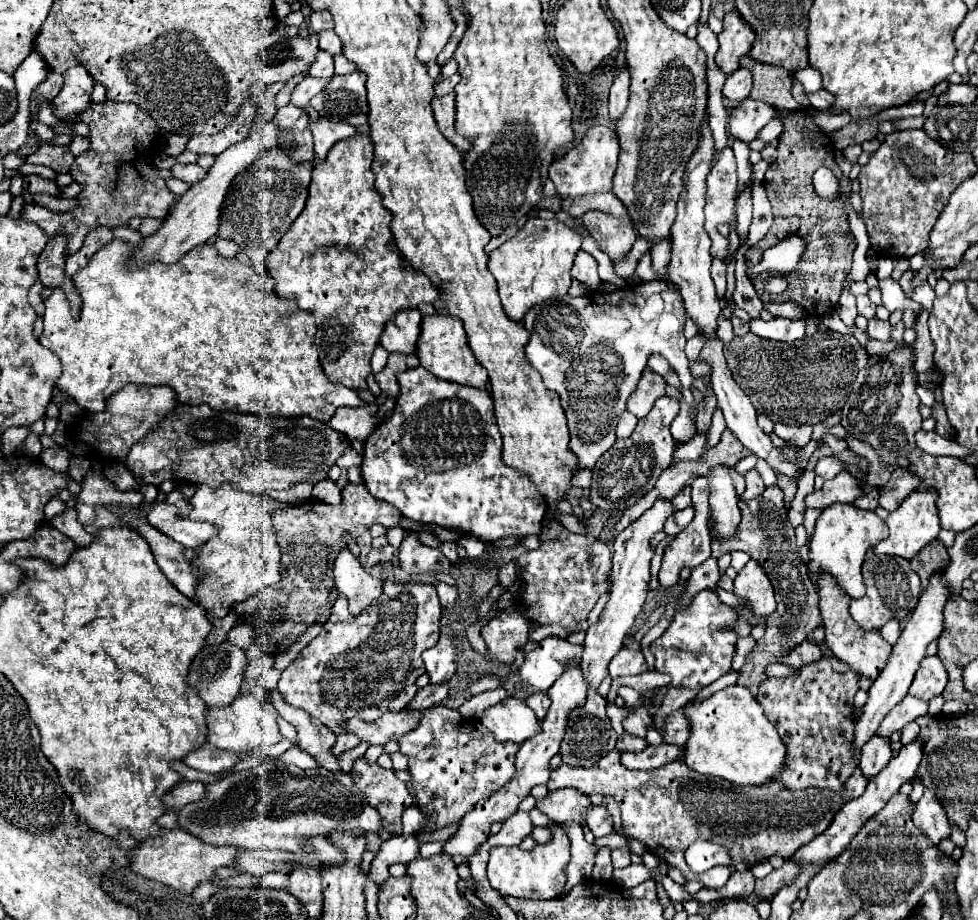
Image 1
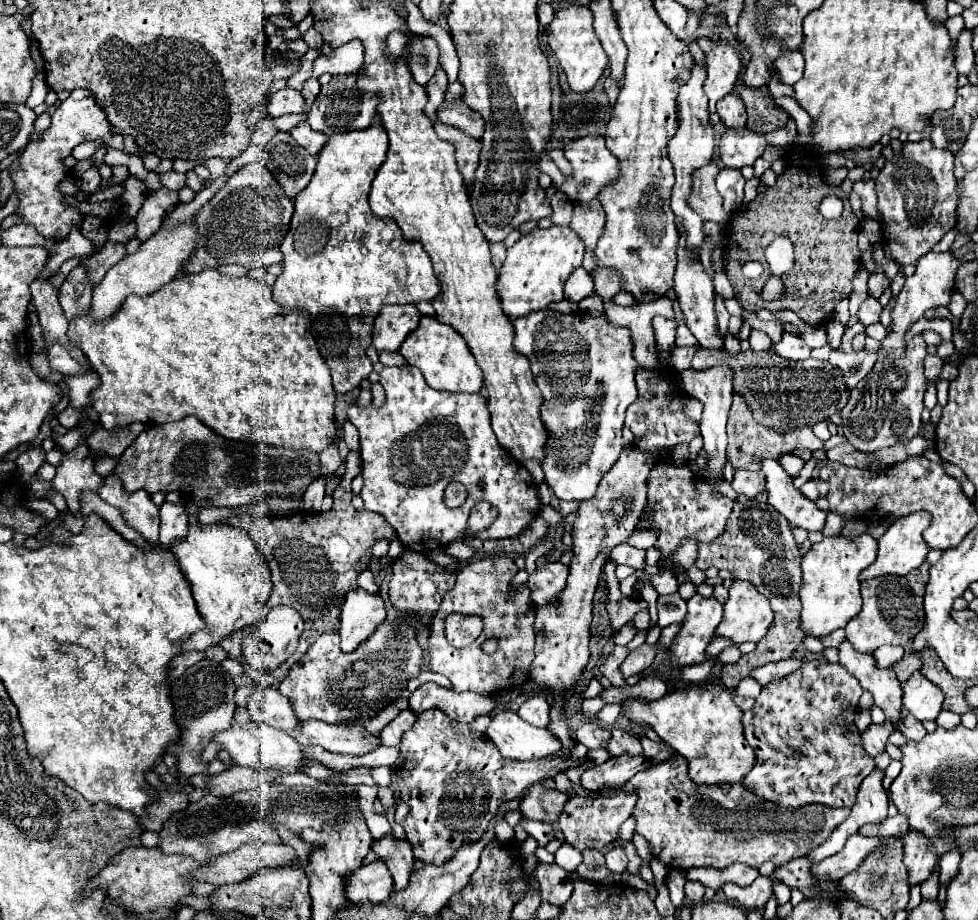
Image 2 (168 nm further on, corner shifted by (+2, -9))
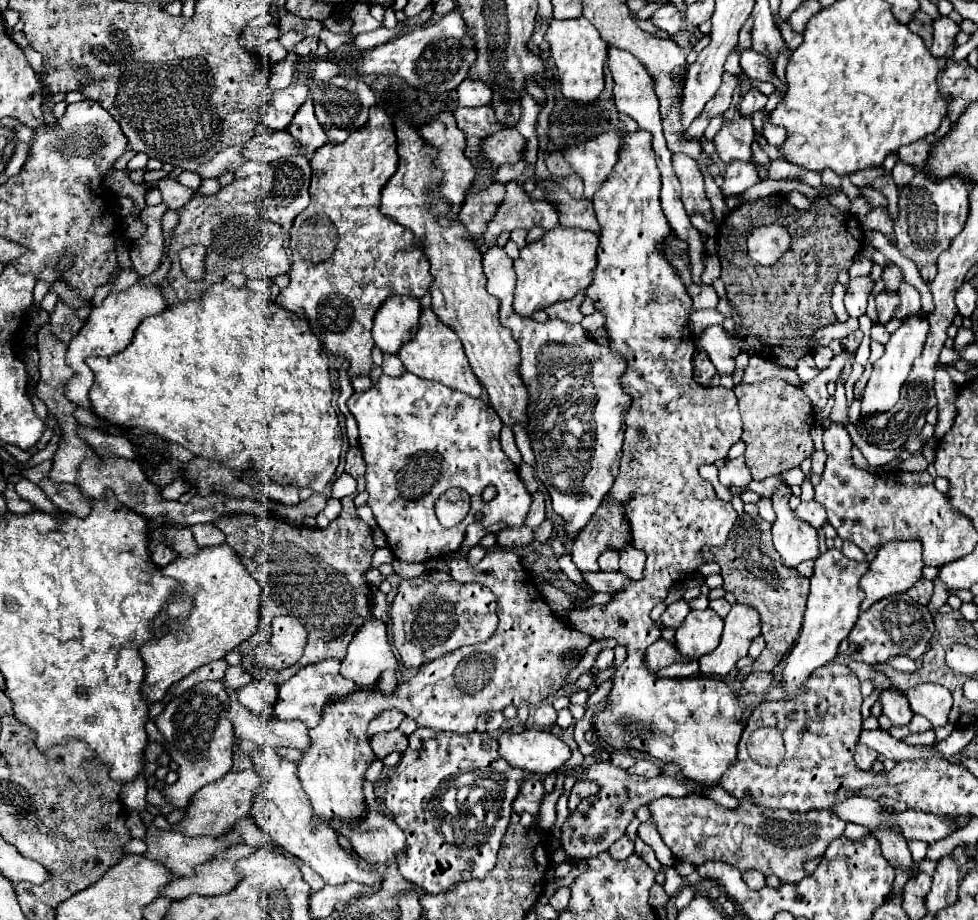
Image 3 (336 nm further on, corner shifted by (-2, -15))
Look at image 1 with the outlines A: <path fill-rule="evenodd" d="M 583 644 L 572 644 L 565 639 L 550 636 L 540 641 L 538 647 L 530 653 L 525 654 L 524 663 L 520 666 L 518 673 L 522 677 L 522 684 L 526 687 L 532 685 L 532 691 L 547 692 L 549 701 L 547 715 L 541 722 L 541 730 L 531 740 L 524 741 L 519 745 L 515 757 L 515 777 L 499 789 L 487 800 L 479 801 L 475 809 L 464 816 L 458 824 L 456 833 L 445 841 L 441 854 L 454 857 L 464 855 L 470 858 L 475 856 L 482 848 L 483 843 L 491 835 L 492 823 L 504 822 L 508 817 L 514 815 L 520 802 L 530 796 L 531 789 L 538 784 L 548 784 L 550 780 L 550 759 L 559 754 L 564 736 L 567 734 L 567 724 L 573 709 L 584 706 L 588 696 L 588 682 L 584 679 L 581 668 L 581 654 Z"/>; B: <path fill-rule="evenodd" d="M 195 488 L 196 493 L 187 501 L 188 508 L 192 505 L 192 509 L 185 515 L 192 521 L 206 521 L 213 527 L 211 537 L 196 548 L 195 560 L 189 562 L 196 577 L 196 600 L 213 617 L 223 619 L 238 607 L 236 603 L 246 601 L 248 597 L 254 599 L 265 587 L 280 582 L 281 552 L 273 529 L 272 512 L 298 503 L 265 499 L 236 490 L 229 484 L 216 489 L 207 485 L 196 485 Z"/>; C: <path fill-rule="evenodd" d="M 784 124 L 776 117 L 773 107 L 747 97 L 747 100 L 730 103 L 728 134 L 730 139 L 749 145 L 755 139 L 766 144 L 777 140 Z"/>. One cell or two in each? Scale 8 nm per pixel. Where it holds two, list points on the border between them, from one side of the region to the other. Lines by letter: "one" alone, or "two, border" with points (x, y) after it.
A: two, border (580, 664), (569, 663), (547, 691)
B: one
C: two, border (775, 116), (757, 133), (756, 138)

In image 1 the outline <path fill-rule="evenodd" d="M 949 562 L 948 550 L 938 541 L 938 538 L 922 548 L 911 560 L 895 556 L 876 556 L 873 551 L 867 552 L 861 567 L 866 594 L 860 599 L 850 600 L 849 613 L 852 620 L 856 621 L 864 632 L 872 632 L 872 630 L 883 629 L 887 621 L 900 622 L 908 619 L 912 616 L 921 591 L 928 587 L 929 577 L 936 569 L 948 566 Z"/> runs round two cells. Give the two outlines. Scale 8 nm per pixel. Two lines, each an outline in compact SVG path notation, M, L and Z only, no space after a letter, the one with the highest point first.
M938 538L922 548L913 559L909 560L911 568L920 578L921 589L928 587L929 577L933 575L936 569L945 568L949 562L948 550L945 545L938 541Z
M873 551L867 552L864 564L861 567L866 594L860 599L850 600L849 613L852 620L864 632L880 630L887 621L904 621L912 616L912 612L920 598L921 581L916 572L911 568L909 560L895 556L876 556Z

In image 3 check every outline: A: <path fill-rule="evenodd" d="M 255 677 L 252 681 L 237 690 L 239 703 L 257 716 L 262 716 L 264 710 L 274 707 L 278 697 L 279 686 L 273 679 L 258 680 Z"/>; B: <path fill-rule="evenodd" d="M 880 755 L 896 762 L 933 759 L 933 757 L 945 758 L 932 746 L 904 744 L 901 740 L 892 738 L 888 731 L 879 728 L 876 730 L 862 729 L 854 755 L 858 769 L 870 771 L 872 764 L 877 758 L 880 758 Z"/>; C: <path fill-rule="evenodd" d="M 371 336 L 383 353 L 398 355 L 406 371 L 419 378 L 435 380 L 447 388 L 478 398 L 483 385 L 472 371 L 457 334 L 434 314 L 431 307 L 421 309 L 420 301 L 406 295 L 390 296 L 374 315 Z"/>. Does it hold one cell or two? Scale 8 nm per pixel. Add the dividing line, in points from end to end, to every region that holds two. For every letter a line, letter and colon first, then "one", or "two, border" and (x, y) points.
A: one
B: two, border (857, 744), (864, 744), (879, 755)
C: two, border (421, 309), (415, 334), (397, 351), (397, 354)

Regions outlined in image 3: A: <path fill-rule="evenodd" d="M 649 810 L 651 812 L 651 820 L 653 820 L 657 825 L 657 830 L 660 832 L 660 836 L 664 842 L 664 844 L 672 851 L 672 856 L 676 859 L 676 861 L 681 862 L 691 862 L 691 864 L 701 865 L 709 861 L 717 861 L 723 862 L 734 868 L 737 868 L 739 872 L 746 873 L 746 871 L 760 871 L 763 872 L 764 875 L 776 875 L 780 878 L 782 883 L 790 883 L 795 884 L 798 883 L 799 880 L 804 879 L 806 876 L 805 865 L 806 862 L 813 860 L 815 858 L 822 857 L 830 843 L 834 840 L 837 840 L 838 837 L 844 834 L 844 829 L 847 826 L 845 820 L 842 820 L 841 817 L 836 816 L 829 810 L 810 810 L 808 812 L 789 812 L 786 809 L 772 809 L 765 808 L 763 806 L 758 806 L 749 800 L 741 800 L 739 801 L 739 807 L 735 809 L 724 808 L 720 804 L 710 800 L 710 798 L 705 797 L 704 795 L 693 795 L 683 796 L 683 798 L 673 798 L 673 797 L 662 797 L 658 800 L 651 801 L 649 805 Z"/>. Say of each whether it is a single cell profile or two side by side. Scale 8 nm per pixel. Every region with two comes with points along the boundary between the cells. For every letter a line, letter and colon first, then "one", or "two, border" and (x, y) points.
A: one

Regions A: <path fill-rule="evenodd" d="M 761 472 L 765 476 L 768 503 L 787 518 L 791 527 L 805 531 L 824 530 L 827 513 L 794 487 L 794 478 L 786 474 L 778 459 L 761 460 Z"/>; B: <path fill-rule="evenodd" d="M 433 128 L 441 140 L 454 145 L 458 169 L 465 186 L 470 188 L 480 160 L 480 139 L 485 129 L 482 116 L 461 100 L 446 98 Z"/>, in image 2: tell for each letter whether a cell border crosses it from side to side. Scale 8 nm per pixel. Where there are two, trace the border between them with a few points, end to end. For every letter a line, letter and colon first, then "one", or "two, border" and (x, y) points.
A: one
B: two, border (437, 121), (439, 120), (458, 127), (479, 141)

